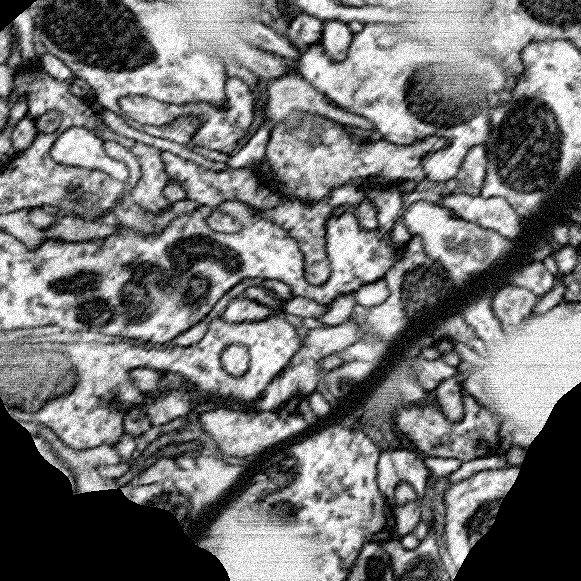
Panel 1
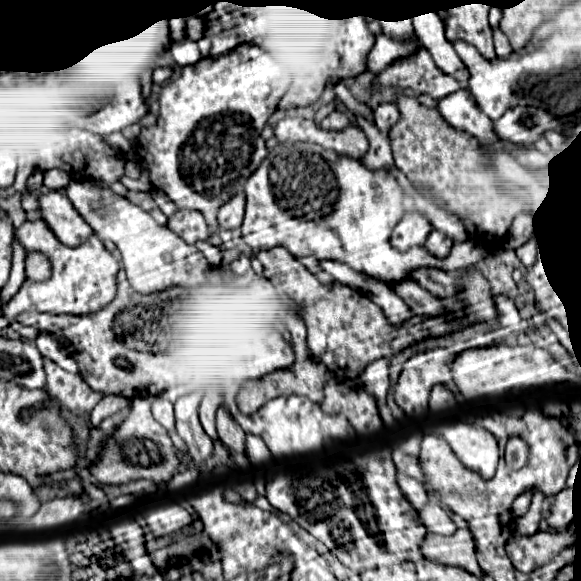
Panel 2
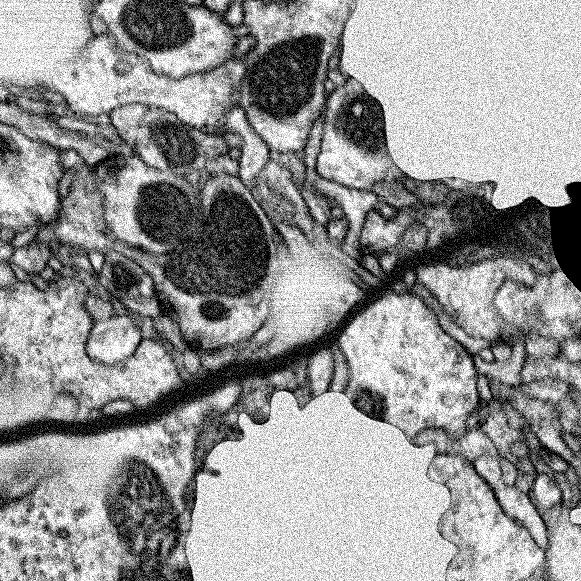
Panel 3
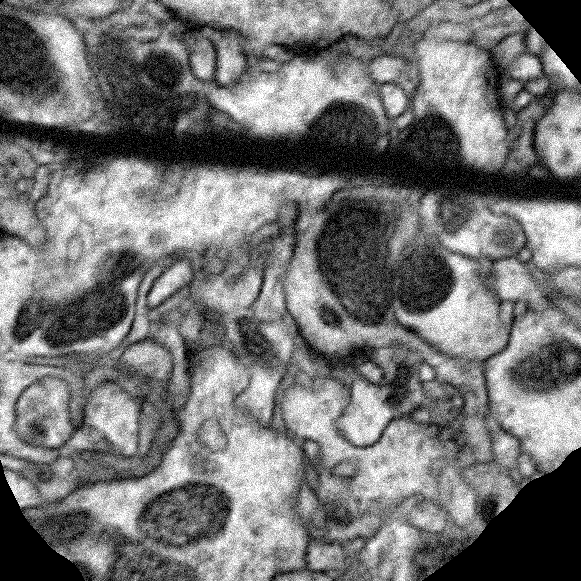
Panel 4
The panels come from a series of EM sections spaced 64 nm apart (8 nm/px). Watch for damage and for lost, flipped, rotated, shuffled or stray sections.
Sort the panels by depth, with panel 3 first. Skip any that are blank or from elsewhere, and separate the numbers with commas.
3, 4, 2, 1

